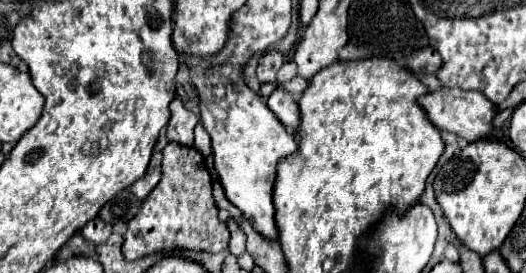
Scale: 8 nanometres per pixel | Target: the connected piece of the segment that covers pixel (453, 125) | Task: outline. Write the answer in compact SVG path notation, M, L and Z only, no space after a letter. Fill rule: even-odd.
M443 86L435 92L427 92L425 96L417 98L417 104L425 110L425 114L431 120L433 126L437 126L439 130L447 130L447 132L453 132L457 136L463 136L467 142L489 136L489 132L493 130L491 122L497 114L495 106L485 98L483 92L479 92L479 90L459 90L457 86L455 88Z

